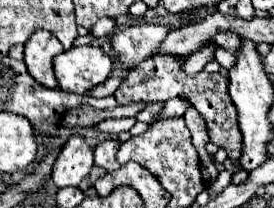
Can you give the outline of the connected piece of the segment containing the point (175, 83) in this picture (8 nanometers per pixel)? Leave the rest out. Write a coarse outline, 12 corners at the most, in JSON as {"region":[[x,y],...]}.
{"region":[[157,54],[129,70],[119,104],[183,98],[211,142],[239,156],[235,104],[221,74],[189,76]]}

